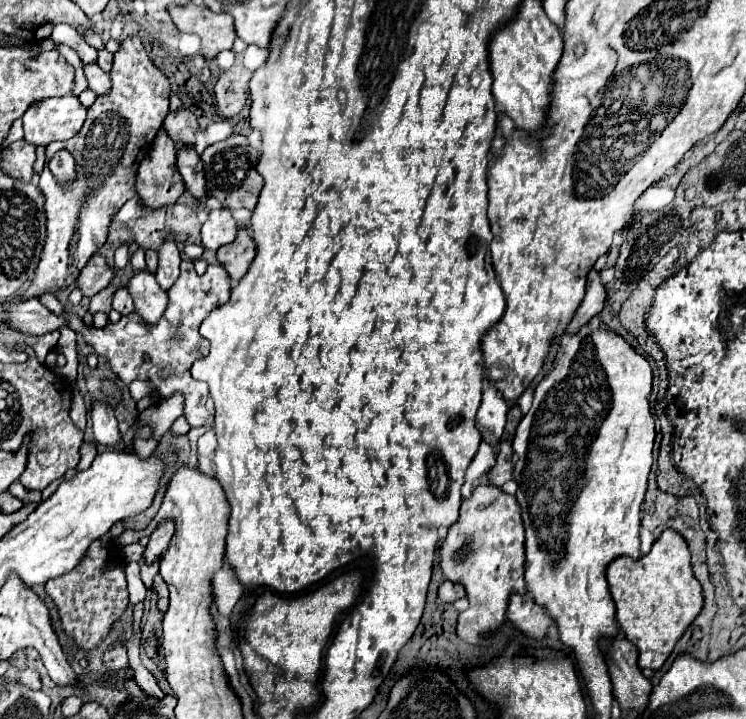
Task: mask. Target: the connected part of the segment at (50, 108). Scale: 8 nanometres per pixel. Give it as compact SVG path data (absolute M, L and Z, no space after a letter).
M77 96L39 100L23 114L25 140L35 146L47 146L53 140L69 140L81 130L87 108Z

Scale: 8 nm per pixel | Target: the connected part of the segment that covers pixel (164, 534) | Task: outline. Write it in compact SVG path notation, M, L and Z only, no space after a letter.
M161 524L157 526L151 536L149 536L149 542L145 546L145 554L143 554L143 560L147 564L153 564L157 560L161 560L165 548L169 546L169 540L173 536L173 524Z

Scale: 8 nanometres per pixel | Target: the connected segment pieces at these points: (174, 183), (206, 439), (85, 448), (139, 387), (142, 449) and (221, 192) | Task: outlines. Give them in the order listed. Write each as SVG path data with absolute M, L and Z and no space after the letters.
M159 130L151 150L141 160L135 190L147 210L157 210L173 204L185 190L183 178L175 168L175 146L167 130Z
M207 430L199 440L197 440L197 458L199 458L199 470L209 474L209 476L215 476L215 470L213 470L213 454L215 454L215 448L217 448L217 438L215 438L215 430Z
M83 444L81 446L81 462L79 462L79 466L77 466L77 470L87 470L89 466L91 466L91 462L93 462L93 458L97 456L97 450L95 450L95 444Z
M135 380L128 386L128 390L131 398L133 398L135 402L138 402L142 398L150 395L151 383L148 380Z
M133 440L133 446L135 446L139 458L143 458L143 460L147 460L153 454L153 450L157 448L157 444L153 444L153 440Z
M233 134L209 148L201 154L205 180L207 180L207 196L219 200L225 208L249 208L253 210L257 204L257 196L263 188L263 178L255 170L259 150L251 148L245 136Z

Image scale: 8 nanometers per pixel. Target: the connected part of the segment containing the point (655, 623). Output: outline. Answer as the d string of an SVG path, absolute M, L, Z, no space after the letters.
M671 528L663 530L649 554L643 554L637 560L629 556L615 558L607 566L607 582L617 606L619 628L639 650L639 668L661 668L673 652L675 642L703 606L701 584L693 576L685 538Z

